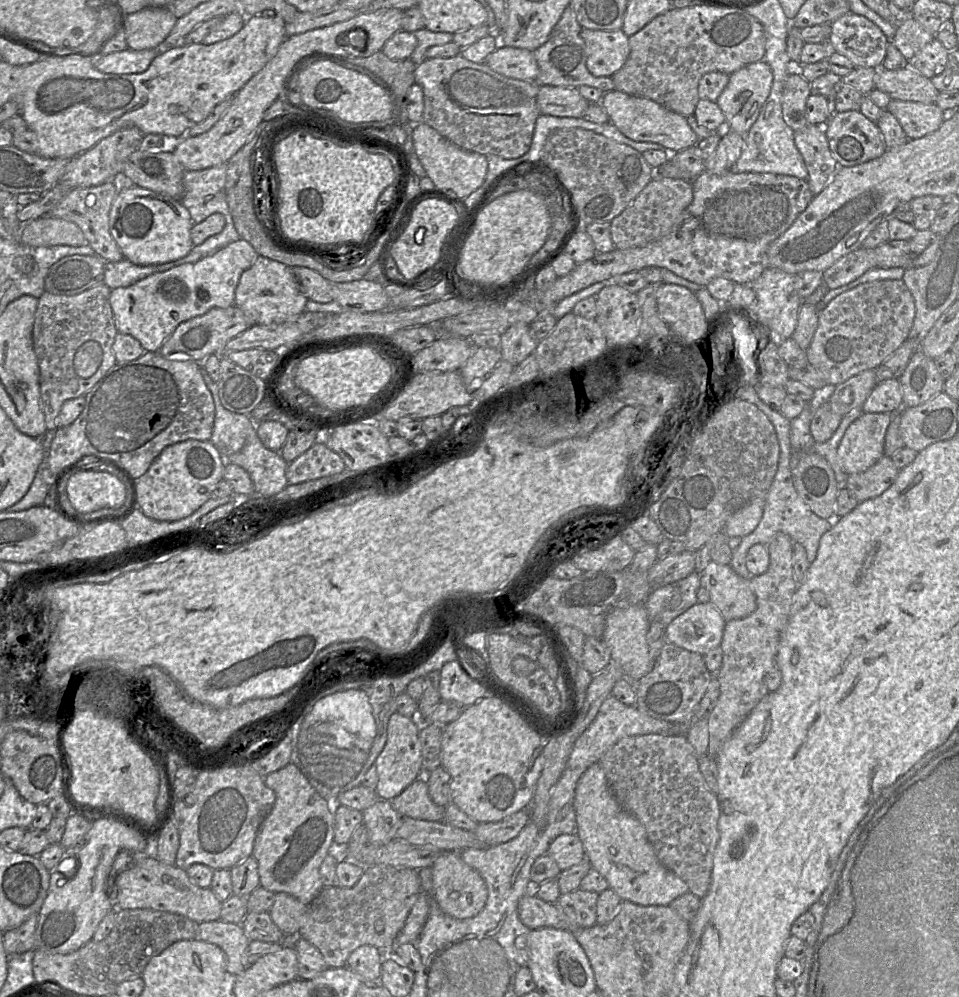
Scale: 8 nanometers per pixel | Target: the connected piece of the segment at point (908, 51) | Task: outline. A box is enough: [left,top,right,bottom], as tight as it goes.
[891,18,935,60]

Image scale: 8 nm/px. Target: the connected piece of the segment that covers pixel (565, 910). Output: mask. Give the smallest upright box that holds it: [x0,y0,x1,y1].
[555,889,598,928]

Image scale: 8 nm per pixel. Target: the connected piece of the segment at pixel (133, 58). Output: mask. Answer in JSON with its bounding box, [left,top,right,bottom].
[95,49,159,74]

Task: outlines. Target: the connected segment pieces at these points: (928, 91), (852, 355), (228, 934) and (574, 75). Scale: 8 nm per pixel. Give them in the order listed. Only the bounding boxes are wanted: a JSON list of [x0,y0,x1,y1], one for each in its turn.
[[874,66,940,104],[806,279,916,385],[196,920,250,981],[533,6,615,93]]

